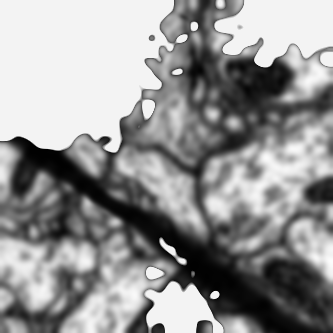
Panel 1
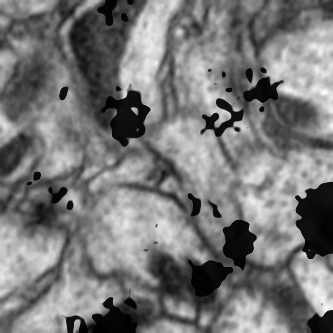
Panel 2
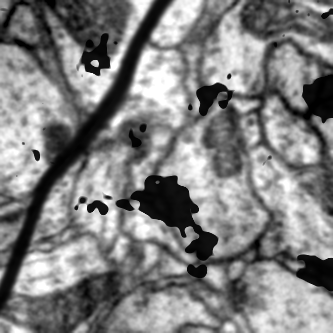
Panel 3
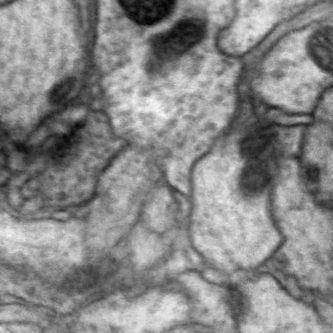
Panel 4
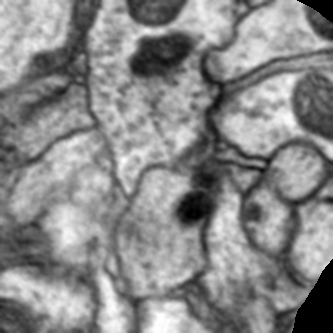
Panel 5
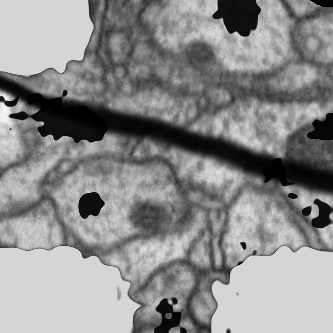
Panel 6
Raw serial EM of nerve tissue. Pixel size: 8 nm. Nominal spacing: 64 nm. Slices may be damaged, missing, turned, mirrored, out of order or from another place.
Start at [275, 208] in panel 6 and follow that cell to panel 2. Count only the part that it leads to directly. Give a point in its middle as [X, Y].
[246, 322]

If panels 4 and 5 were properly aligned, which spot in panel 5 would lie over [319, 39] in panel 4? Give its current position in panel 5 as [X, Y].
[308, 88]

